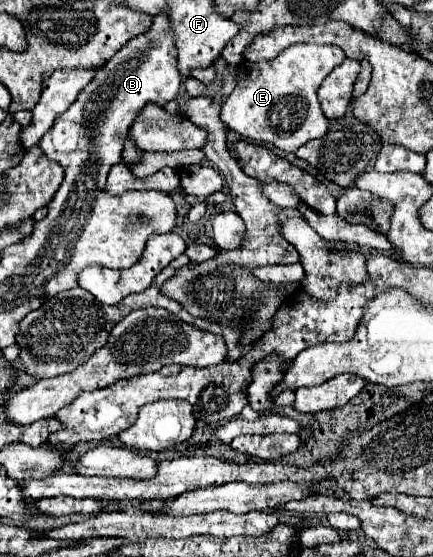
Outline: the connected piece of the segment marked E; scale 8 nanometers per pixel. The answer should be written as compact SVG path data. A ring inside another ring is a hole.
M289 45L271 61L243 61L237 67L235 89L221 107L221 121L235 133L271 143L285 153L297 151L311 139L327 133L327 117L321 111L317 91L323 79L345 59L337 45Z

